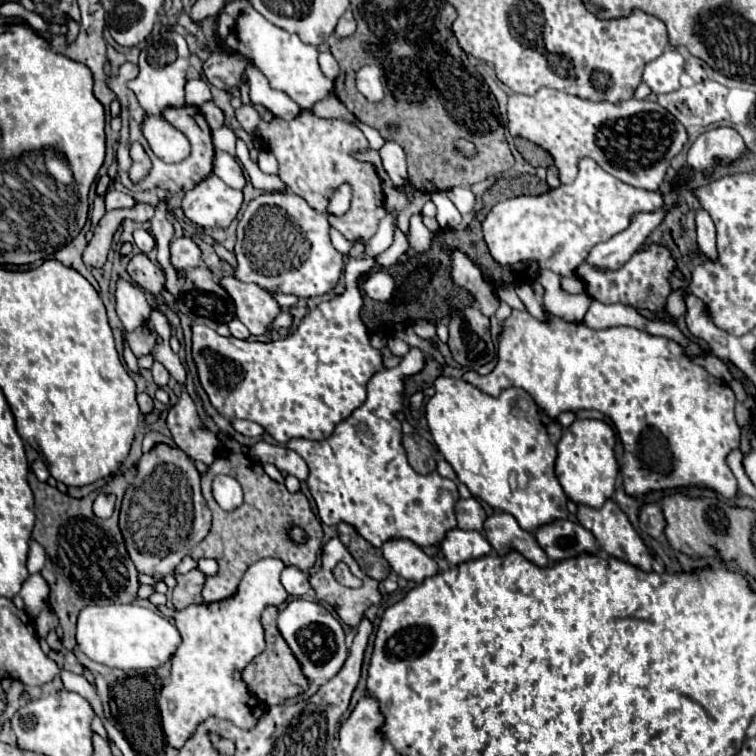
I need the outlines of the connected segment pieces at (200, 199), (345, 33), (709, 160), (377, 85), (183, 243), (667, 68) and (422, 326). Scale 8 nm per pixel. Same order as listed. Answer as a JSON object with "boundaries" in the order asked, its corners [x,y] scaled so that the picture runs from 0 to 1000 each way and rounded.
{"boundaries":[[[[276,231],[269,242],[245,255],[239,276],[247,290],[263,300],[300,303],[313,287],[321,255],[298,245],[287,231]]],[[[459,15],[459,17],[448,25],[448,30],[446,30],[443,41],[440,41],[440,49],[443,49],[443,52],[456,52],[456,49],[464,49],[467,44],[470,44],[470,25],[467,25],[464,15]]],[[[948,168],[919,184],[909,202],[909,218],[919,226],[940,226],[948,218],[948,210],[964,216],[983,208],[985,200],[985,189],[972,171]]],[[[483,86],[472,97],[472,118],[483,126],[485,134],[499,136],[509,127],[507,94],[499,86]]],[[[247,313],[226,319],[226,351],[231,356],[237,356],[237,358],[245,358],[250,353],[266,351],[266,332],[263,332],[263,327]]],[[[885,62],[866,81],[856,83],[851,107],[861,115],[866,126],[888,123],[901,115],[898,102],[903,99],[903,94],[906,94],[906,75],[901,73],[898,65]]],[[[552,425],[552,427],[546,430],[546,435],[549,435],[549,440],[552,440],[554,446],[560,446],[560,448],[570,448],[570,446],[575,443],[575,430],[567,427],[567,425]]]]}

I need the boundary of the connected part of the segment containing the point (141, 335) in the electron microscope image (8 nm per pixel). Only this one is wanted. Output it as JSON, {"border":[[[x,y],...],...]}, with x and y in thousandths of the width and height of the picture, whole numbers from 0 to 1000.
{"border":[[[197,422],[189,425],[179,438],[168,440],[168,454],[179,467],[179,472],[189,472],[200,467],[205,459],[205,448],[208,448],[208,438]]]}

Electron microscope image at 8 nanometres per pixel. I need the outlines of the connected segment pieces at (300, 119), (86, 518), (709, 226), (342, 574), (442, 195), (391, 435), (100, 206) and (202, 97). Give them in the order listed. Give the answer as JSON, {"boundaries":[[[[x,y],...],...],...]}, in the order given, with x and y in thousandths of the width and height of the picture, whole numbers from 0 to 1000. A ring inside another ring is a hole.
{"boundaries":[[[[319,139],[311,147],[311,152],[319,168],[329,179],[343,181],[351,189],[348,194],[366,208],[369,237],[380,245],[380,250],[401,261],[414,276],[430,282],[433,266],[440,258],[440,253],[451,242],[467,245],[470,266],[464,269],[462,282],[456,287],[435,284],[435,295],[440,303],[451,306],[459,316],[470,316],[475,321],[462,332],[462,340],[478,340],[480,321],[496,311],[501,292],[509,287],[509,276],[504,239],[501,231],[496,229],[496,221],[464,208],[467,200],[488,194],[483,179],[470,168],[470,163],[459,157],[427,157],[419,155],[414,147],[398,147],[388,160],[374,160],[369,155],[351,160],[335,139]]],[[[44,620],[38,623],[38,642],[46,655],[46,681],[49,681],[41,713],[57,721],[62,729],[62,745],[54,753],[54,761],[67,779],[65,800],[78,816],[78,827],[86,835],[83,853],[91,861],[99,856],[99,819],[110,803],[176,798],[181,792],[184,755],[173,745],[173,737],[168,734],[163,708],[155,692],[157,668],[168,647],[165,626],[152,626],[149,639],[155,655],[152,679],[144,687],[131,687],[120,676],[126,652],[99,660],[89,652],[81,652],[75,644],[65,639],[54,639],[46,631]],[[89,761],[91,761],[91,776],[89,776]]],[[[930,274],[922,276],[919,295],[922,295],[922,321],[925,321],[925,329],[938,343],[946,343],[948,340],[948,329],[946,329],[946,298],[943,298],[938,282]]],[[[447,745],[440,753],[440,761],[456,776],[478,776],[478,769],[462,755],[462,750],[456,745]]],[[[589,253],[570,255],[570,266],[578,271],[578,292],[581,292],[583,303],[602,303],[610,295],[610,282],[594,266]]],[[[544,462],[530,480],[517,488],[517,507],[496,507],[496,496],[485,507],[485,528],[470,541],[454,560],[448,560],[440,575],[430,583],[409,583],[409,581],[382,581],[378,591],[393,597],[409,615],[409,647],[419,665],[422,684],[430,694],[459,692],[475,702],[480,713],[485,713],[493,724],[504,724],[512,713],[536,710],[552,718],[554,724],[578,721],[586,716],[594,700],[604,697],[599,671],[607,660],[604,642],[581,626],[570,626],[570,631],[554,628],[538,612],[533,589],[530,589],[530,560],[522,554],[522,546],[533,541],[530,520],[533,520],[533,499],[549,496],[560,488],[562,467],[554,462]]],[[[128,261],[128,263],[126,263],[126,269],[123,269],[123,279],[120,279],[120,303],[118,303],[118,308],[115,308],[115,319],[120,316],[123,303],[126,303],[126,298],[131,295],[131,290],[136,287],[136,282],[139,282],[139,269],[136,269],[136,261]]],[[[269,102],[247,107],[247,112],[245,112],[245,134],[247,134],[247,139],[263,142],[276,131],[279,131],[279,120],[276,120],[276,112],[274,112],[274,107]]]]}

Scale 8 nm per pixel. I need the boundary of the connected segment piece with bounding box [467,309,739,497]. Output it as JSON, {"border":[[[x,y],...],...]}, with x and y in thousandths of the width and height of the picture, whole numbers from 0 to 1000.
{"border":[[[679,409],[676,411],[676,419],[671,419],[665,427],[663,427],[663,440],[657,446],[657,483],[655,488],[647,493],[647,496],[639,496],[639,499],[628,499],[628,501],[618,501],[620,507],[626,507],[628,512],[634,512],[636,517],[657,525],[665,515],[671,512],[689,512],[694,515],[697,520],[705,522],[708,533],[726,549],[726,552],[737,552],[739,546],[745,544],[766,544],[766,541],[790,541],[795,546],[800,546],[803,552],[811,554],[813,565],[816,565],[816,573],[819,573],[819,581],[827,591],[827,602],[821,607],[821,618],[824,618],[824,642],[827,642],[827,649],[832,655],[851,655],[856,649],[874,649],[874,647],[896,647],[896,644],[911,644],[911,642],[922,642],[922,644],[940,644],[946,649],[951,649],[954,655],[959,657],[972,657],[975,652],[975,636],[967,626],[967,620],[962,618],[962,599],[972,591],[978,591],[978,562],[972,557],[972,546],[970,546],[970,538],[972,538],[972,522],[970,517],[964,515],[962,507],[946,501],[943,496],[938,496],[927,483],[922,483],[919,478],[914,478],[911,472],[903,470],[903,462],[901,456],[896,456],[893,451],[888,448],[880,448],[880,446],[864,446],[853,438],[845,438],[840,433],[803,433],[803,435],[795,435],[795,438],[787,438],[782,433],[776,433],[771,425],[769,427],[758,427],[758,425],[747,425],[726,411],[721,411],[724,417],[724,425],[713,425],[708,422],[705,417],[700,417],[697,411],[687,411],[687,409]]]}

